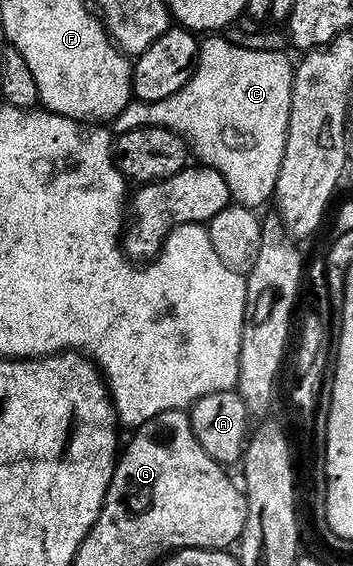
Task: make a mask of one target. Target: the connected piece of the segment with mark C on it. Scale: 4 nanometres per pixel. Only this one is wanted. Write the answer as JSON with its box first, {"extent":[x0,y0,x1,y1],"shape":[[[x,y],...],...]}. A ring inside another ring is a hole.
{"extent":[113,39,295,211],"shape":[[[209,39],[203,45],[203,60],[196,66],[194,75],[191,80],[187,82],[179,91],[175,91],[175,95],[171,95],[165,100],[161,100],[159,103],[149,103],[145,101],[133,100],[124,109],[124,111],[118,116],[113,125],[114,130],[118,134],[130,133],[131,131],[147,128],[162,128],[170,130],[177,134],[178,137],[188,139],[197,144],[197,153],[195,149],[195,157],[198,157],[200,164],[205,167],[212,166],[212,168],[218,169],[219,172],[225,176],[225,182],[229,184],[230,198],[238,206],[245,206],[246,209],[252,211],[259,210],[260,205],[265,205],[274,200],[277,192],[277,180],[279,179],[279,171],[283,167],[283,159],[287,155],[287,135],[289,134],[289,128],[291,127],[291,111],[293,110],[293,79],[295,76],[294,62],[289,62],[284,57],[284,52],[278,51],[276,53],[268,53],[262,49],[256,47],[250,47],[250,49],[240,49],[237,45],[228,45],[225,41],[213,41],[217,39]]]}

